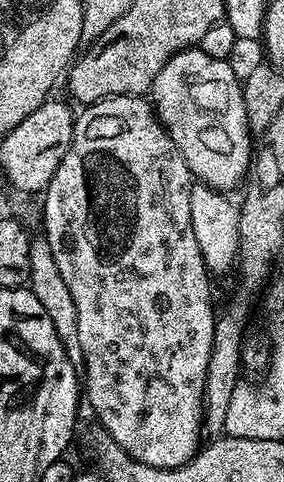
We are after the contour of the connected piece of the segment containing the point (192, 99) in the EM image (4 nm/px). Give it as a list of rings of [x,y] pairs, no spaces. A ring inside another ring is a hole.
[[[198,47],[184,49],[181,53],[175,53],[166,67],[158,71],[150,90],[150,101],[156,115],[184,156],[186,167],[192,172],[193,178],[201,185],[221,191],[232,191],[236,184],[239,186],[247,178],[254,152],[254,134],[248,128],[242,81],[239,76],[236,78],[232,64],[231,60],[210,59],[210,55]]]

